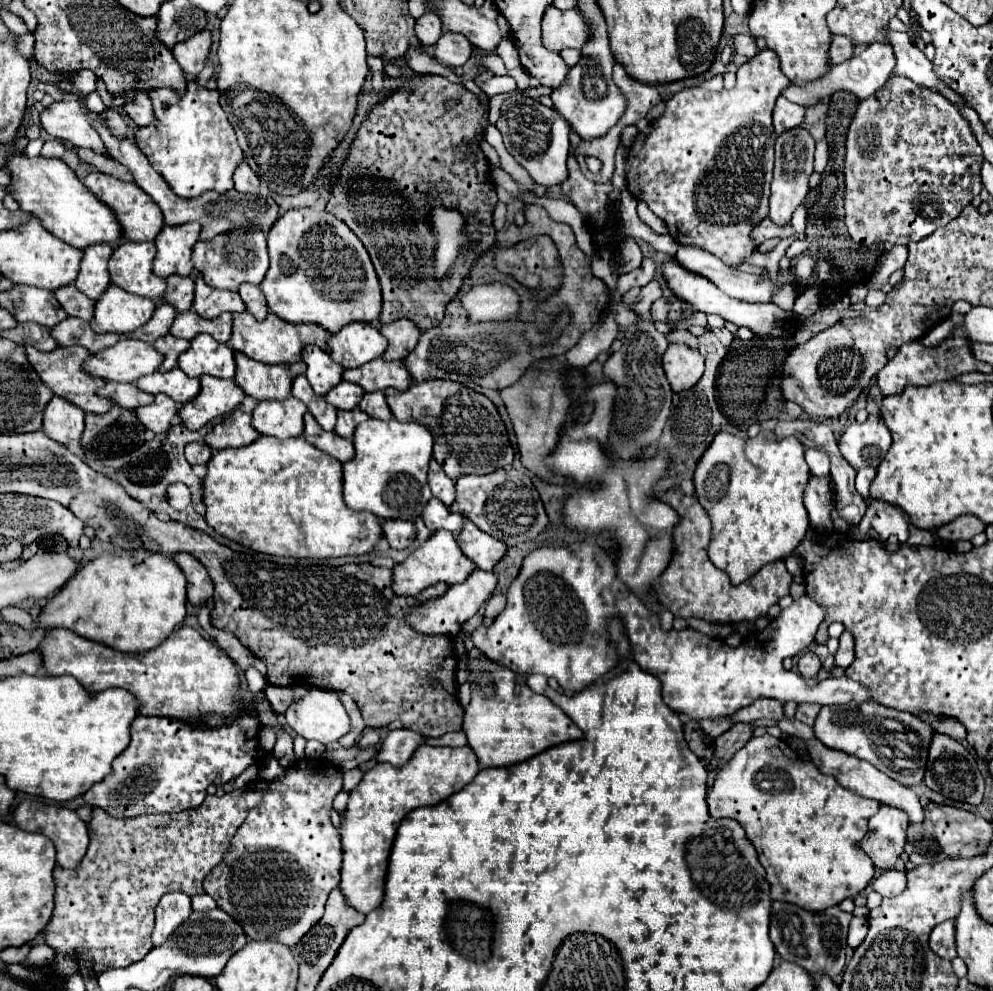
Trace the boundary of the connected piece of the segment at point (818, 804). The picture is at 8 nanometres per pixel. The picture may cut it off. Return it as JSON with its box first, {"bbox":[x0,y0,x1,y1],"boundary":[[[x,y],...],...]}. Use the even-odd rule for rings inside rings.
{"bbox":[707,733,879,911],"boundary":[[[767,733],[749,739],[745,747],[717,771],[707,805],[713,819],[735,819],[745,829],[747,839],[757,851],[757,859],[765,867],[773,901],[795,903],[807,911],[825,911],[843,899],[859,895],[875,877],[875,865],[859,843],[867,833],[867,821],[879,811],[879,803],[841,787],[833,777],[817,771],[813,763],[801,761],[785,743],[777,743],[777,739]]]}

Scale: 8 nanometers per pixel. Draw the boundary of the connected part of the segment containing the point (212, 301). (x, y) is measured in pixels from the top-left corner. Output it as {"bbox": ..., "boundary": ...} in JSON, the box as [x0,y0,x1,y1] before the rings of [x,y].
{"bbox":[193,275,245,319],"boundary":[[[195,275],[193,307],[205,319],[213,319],[225,311],[229,311],[229,313],[245,311],[245,303],[241,303],[241,297],[235,291],[213,289],[203,281],[201,275]]]}

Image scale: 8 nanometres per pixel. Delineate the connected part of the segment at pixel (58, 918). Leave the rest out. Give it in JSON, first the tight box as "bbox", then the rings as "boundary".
{"bbox":[45,789,263,967],"boundary":[[[235,789],[225,795],[207,795],[199,809],[189,809],[173,815],[143,815],[137,819],[109,819],[105,811],[93,809],[91,821],[91,845],[85,859],[75,869],[55,867],[55,911],[47,925],[45,943],[55,951],[65,953],[87,953],[93,957],[93,967],[129,967],[141,961],[151,943],[155,927],[155,907],[161,895],[169,891],[183,891],[189,897],[203,893],[203,879],[221,861],[227,845],[251,811],[263,797],[263,791]]]}

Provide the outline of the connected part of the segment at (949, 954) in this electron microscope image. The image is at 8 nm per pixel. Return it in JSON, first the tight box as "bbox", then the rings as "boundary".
{"bbox":[929,921,957,959],"boundary":[[[943,921],[939,923],[931,935],[929,935],[929,945],[931,949],[943,957],[943,959],[955,959],[957,957],[957,947],[955,947],[955,923],[953,921]]]}

